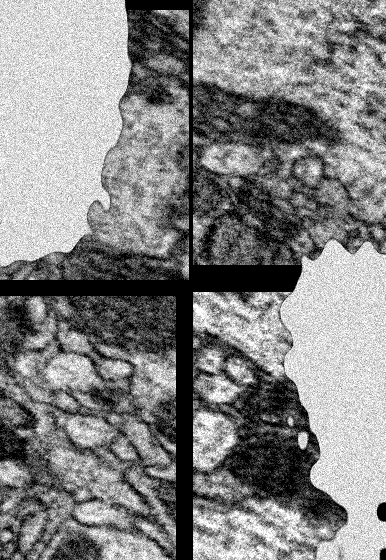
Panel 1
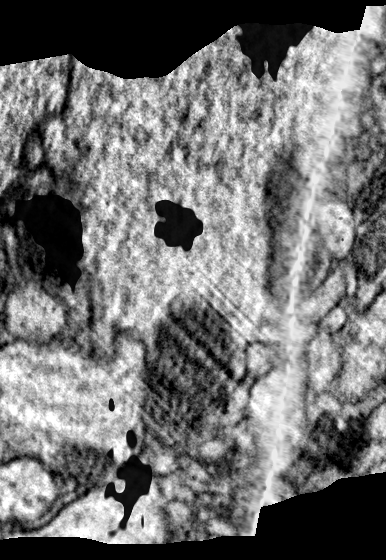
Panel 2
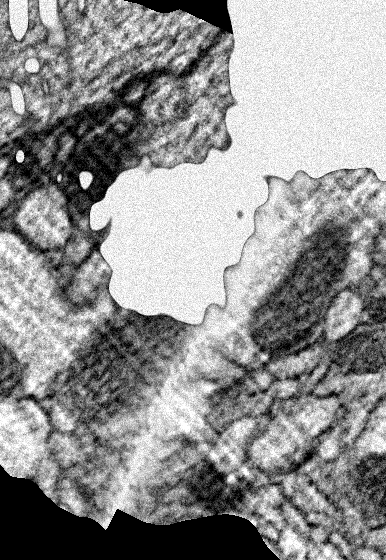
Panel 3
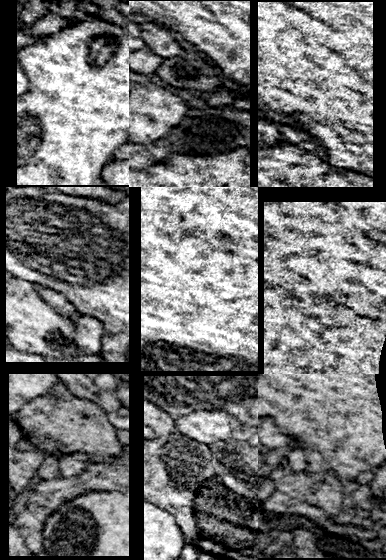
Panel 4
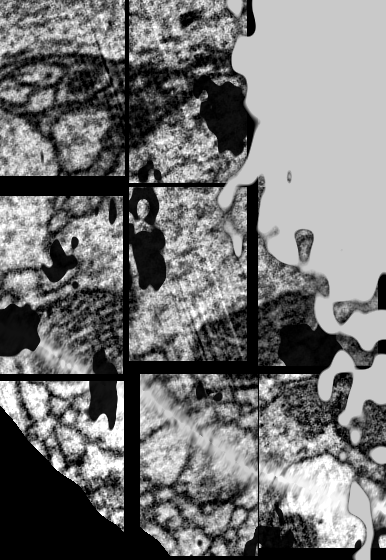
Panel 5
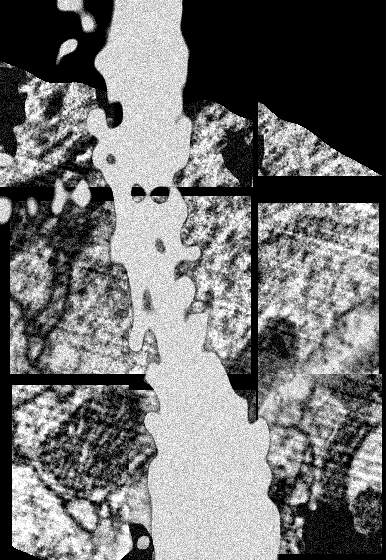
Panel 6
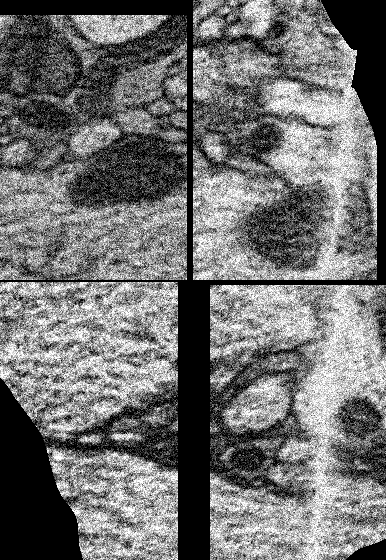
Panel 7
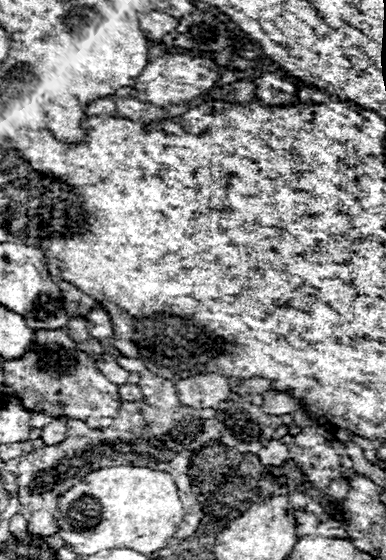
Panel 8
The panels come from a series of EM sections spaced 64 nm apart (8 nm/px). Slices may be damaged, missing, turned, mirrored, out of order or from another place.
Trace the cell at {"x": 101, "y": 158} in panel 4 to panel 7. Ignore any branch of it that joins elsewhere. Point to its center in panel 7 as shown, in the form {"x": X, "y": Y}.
{"x": 357, "y": 381}

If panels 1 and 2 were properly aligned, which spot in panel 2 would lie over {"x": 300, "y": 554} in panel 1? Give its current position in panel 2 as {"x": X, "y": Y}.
{"x": 127, "y": 202}

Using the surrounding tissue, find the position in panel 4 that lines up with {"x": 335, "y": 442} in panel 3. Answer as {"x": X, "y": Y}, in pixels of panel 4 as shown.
{"x": 83, "y": 472}

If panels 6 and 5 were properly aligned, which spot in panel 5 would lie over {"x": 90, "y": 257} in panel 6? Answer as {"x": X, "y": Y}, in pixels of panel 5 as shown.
{"x": 138, "y": 154}

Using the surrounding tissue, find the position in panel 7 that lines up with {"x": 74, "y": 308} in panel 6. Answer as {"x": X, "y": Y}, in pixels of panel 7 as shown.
{"x": 250, "y": 351}

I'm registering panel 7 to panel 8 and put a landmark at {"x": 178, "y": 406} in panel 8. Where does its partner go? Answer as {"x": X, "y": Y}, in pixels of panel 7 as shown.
{"x": 111, "y": 113}

